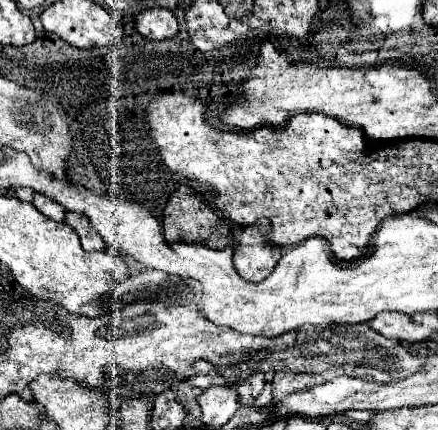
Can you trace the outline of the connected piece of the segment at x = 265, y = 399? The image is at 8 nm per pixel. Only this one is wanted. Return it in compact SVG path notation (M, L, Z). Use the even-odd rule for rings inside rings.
M266 382L264 389L258 398L252 403L252 407L259 411L263 407L272 403L272 382Z

